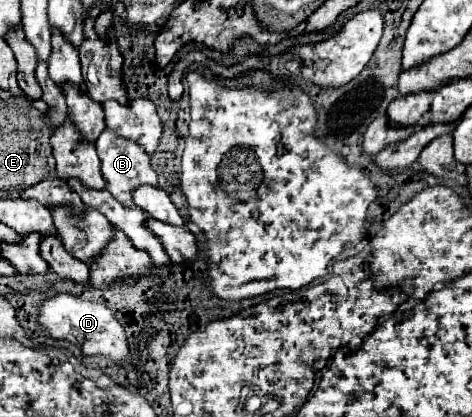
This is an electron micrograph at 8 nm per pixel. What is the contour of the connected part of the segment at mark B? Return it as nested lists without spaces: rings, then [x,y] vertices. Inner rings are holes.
[[[104,129],[102,135],[96,139],[96,151],[102,163],[102,177],[108,183],[108,191],[114,195],[114,199],[118,199],[118,203],[122,203],[124,207],[134,207],[132,201],[132,193],[134,187],[140,185],[152,185],[158,187],[158,175],[150,165],[150,157],[146,155],[146,151],[142,151],[138,145],[134,145],[128,139],[118,137],[116,133],[112,133],[110,129]]]

